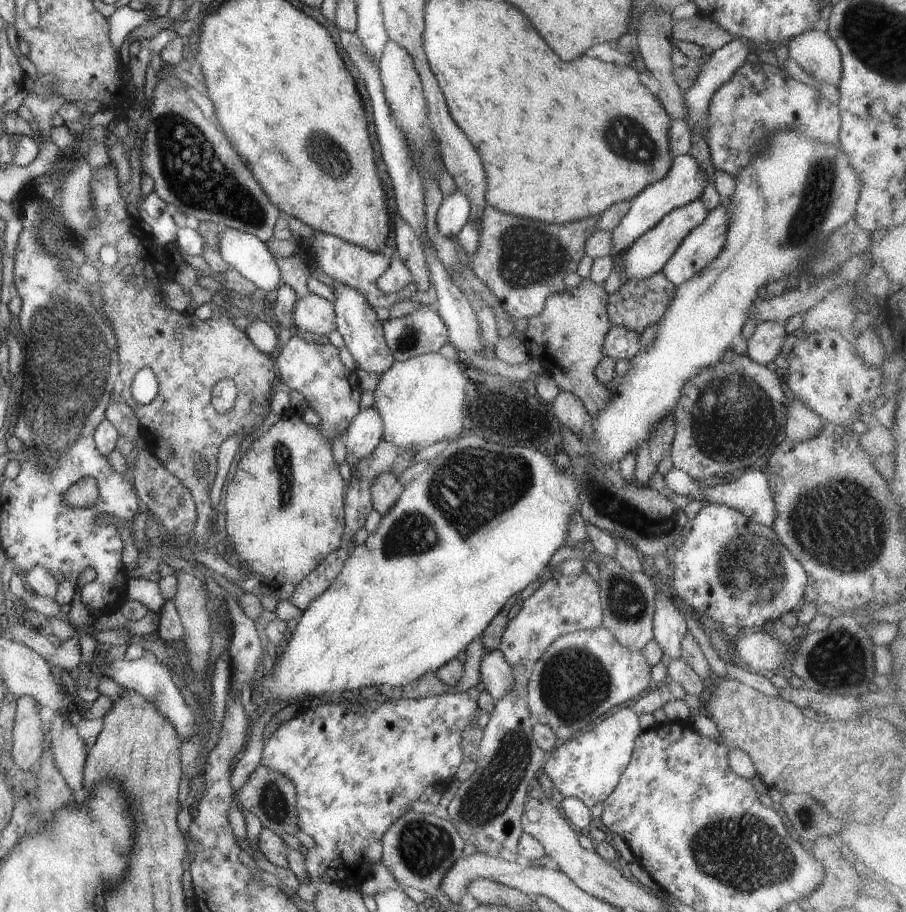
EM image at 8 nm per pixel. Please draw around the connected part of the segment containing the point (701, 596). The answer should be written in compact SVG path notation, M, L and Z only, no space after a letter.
M705 503L689 522L689 532L672 556L672 595L681 598L694 614L708 616L724 627L760 626L775 621L803 602L807 573L776 537L771 527L761 526L736 510Z

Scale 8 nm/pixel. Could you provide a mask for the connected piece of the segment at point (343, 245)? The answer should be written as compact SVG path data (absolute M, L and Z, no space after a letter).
M319 231L313 232L313 239L305 240L301 238L297 239L297 241L298 246L302 246L307 252L309 265L320 268L333 281L339 281L359 292L373 309L382 308L388 310L394 302L407 300L413 292L417 291L413 283L409 283L402 290L395 293L383 293L377 288L375 280L389 268L388 254L374 253L349 244L333 235L320 233Z

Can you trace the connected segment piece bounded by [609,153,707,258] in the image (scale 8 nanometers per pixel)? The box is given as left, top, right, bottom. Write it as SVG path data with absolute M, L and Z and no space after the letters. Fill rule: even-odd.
M689 153L673 157L668 171L659 180L648 184L631 199L627 214L621 218L621 222L611 231L612 245L609 255L614 258L618 252L627 249L634 240L653 228L670 210L701 196L706 184L707 180L703 169Z

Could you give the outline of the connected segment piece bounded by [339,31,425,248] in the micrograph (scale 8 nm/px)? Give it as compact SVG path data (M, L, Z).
M340 31L339 33L339 44L341 44L343 50L347 52L349 60L351 60L355 65L355 68L357 68L360 78L365 84L365 90L367 90L367 94L369 95L369 102L372 106L373 123L376 128L376 139L377 142L379 142L381 152L381 160L383 160L386 172L391 179L391 186L394 192L393 198L395 199L397 212L399 216L403 217L407 221L407 224L410 224L410 227L418 234L418 237L422 240L422 247L424 248L423 239L420 236L421 230L425 230L423 203L424 189L421 187L421 176L410 157L410 150L408 147L409 143L406 141L402 130L397 126L397 123L390 115L389 107L387 106L386 100L383 96L383 87L378 71L378 65L368 57L366 52L363 52L360 38L355 32L350 33L349 31Z

